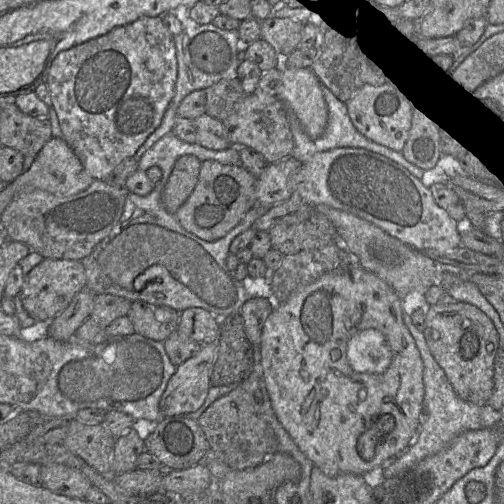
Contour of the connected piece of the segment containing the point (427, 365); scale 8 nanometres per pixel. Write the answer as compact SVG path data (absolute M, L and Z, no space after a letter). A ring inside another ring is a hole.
M403 313L403 321L416 339L416 346L423 363L424 399L420 414L420 423L414 441L405 451L386 460L381 466L376 467L368 474L363 475L369 476L371 482L373 482L373 480L384 481L395 477L407 471L422 459L446 448L459 434L465 431L482 428L480 421L480 405L465 401L456 394L443 369L432 356L426 344L423 332L419 331L414 326L410 316L406 313Z

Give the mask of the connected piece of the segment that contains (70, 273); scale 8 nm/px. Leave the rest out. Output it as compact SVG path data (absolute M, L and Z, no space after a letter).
M43 259L24 275L20 297L25 310L31 317L36 321L49 322L84 288L86 288L86 272L80 260Z

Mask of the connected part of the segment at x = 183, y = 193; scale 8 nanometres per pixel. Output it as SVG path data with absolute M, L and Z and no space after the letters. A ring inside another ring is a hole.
M194 155L180 156L161 192L161 201L167 212L175 214L192 193L199 176L201 161Z

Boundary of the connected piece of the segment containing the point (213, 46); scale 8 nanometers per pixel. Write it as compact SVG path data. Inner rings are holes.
M188 11L177 12L183 20L181 32L174 35L176 59L178 64L175 94L171 99L160 125L147 137L133 156L137 162L141 156L163 135L172 131L177 109L189 93L199 89L206 89L223 79L237 77L237 68L241 61L237 58L237 42L240 39L237 30L223 30L211 23L198 24L189 19Z

